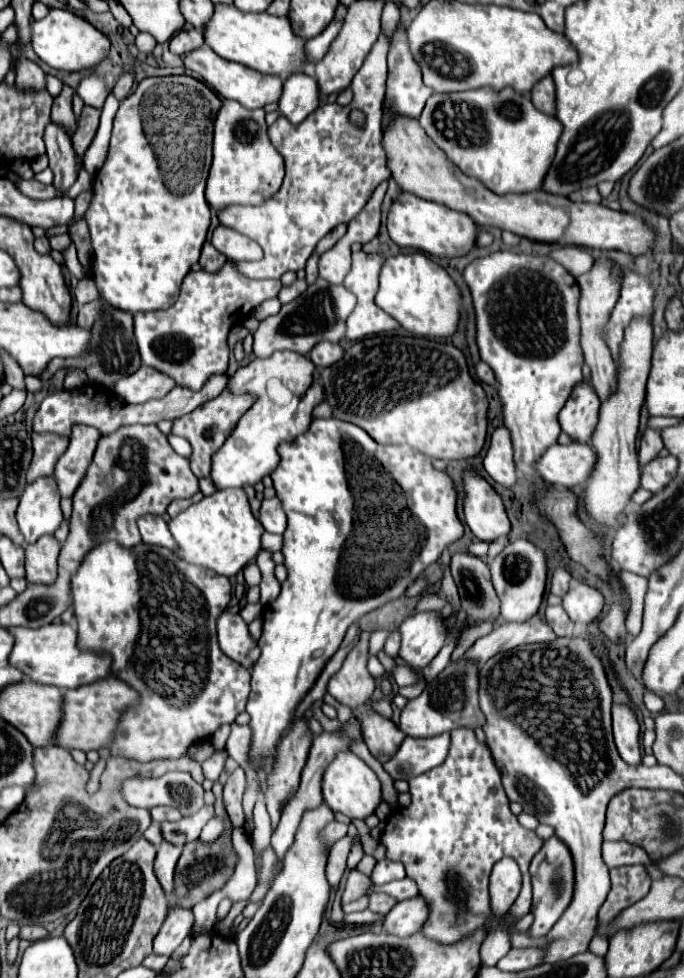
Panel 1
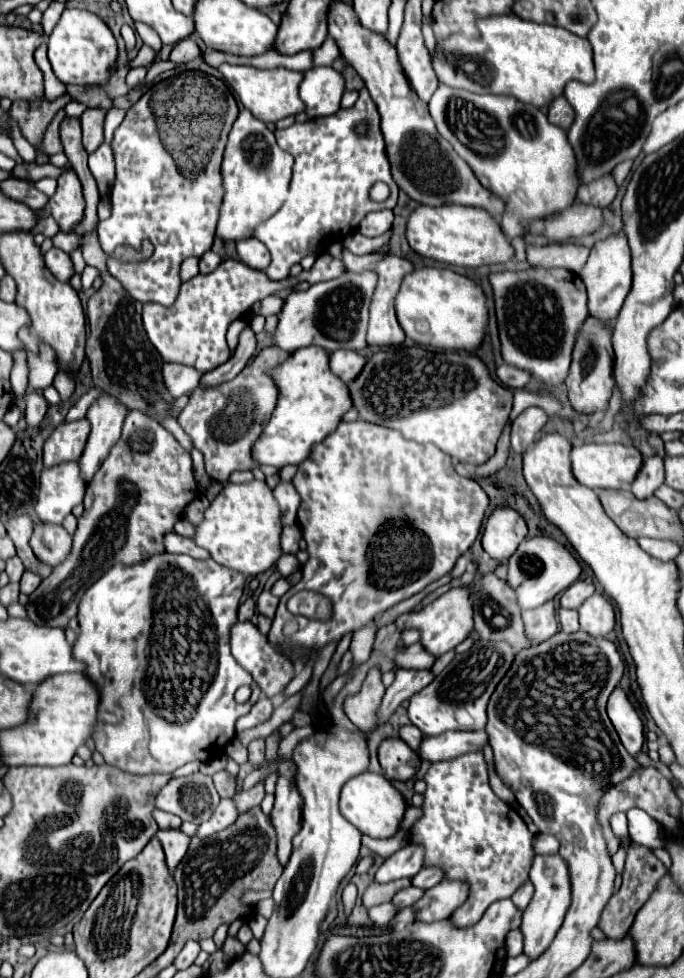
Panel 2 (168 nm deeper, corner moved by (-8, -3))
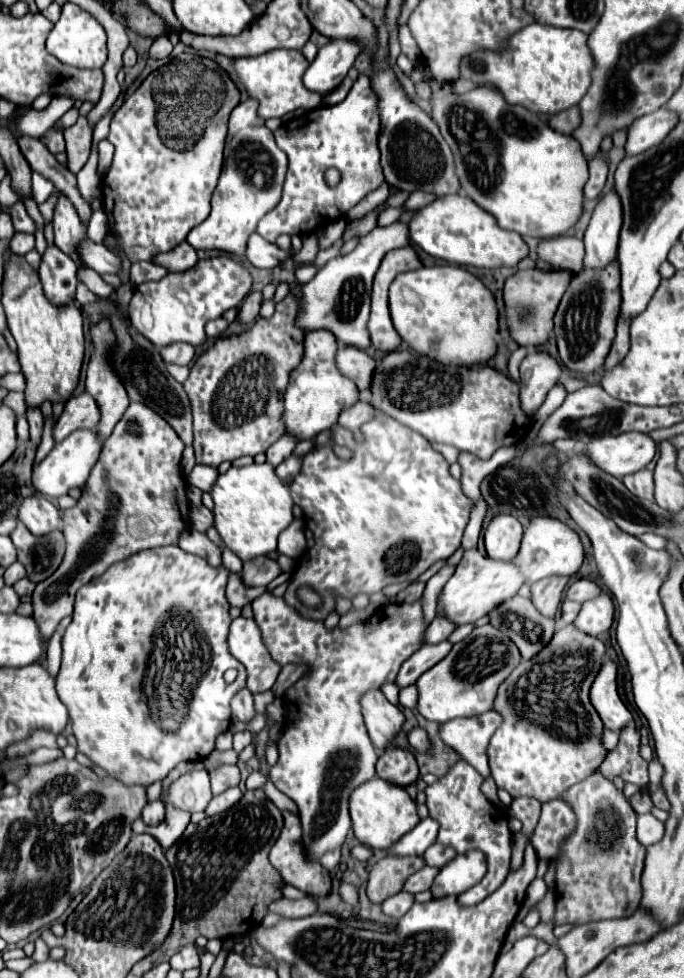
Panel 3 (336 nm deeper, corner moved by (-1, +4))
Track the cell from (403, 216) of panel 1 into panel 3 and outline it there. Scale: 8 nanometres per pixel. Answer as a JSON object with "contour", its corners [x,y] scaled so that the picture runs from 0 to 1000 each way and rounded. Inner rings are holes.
{"contour":[[[654,198],[615,213],[598,227],[601,245],[624,260],[671,272],[694,274],[732,274],[756,272],[759,266],[773,262],[773,254],[756,237],[741,237],[727,231],[727,225],[700,213],[686,200]]]}

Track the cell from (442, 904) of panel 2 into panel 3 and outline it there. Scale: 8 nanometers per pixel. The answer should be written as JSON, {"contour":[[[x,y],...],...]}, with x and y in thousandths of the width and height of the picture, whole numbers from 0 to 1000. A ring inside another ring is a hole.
{"contour":[[[686,869],[686,873],[668,873],[656,883],[651,883],[633,902],[633,916],[648,918],[674,914],[703,902],[709,896],[709,875],[700,871],[703,869]]]}

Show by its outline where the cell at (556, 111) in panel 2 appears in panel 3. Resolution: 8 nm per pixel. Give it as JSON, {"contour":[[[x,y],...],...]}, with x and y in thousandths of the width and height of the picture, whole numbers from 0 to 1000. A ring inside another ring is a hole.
{"contour":[[[838,108],[838,110],[832,110],[832,112],[820,115],[820,117],[806,119],[806,127],[803,129],[808,133],[820,135],[820,137],[835,137],[846,127],[849,127],[849,117],[846,117],[844,108]]]}

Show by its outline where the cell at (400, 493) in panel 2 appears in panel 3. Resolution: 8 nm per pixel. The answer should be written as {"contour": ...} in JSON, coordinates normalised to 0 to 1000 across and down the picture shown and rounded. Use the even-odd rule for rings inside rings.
{"contour":[[[557,421],[545,429],[534,431],[525,442],[531,446],[528,452],[522,452],[513,440],[493,434],[487,438],[487,448],[496,456],[510,458],[516,466],[499,470],[484,458],[461,456],[461,460],[446,466],[440,485],[425,493],[425,507],[446,528],[455,530],[449,532],[449,538],[461,548],[461,558],[446,564],[446,573],[437,575],[431,591],[417,605],[417,613],[446,632],[475,634],[481,626],[490,624],[490,609],[516,611],[525,605],[557,605],[566,597],[610,593],[633,575],[656,571],[671,560],[686,524],[694,515],[674,503],[671,491],[656,485],[656,474],[648,464],[639,462],[613,442],[598,440]],[[440,599],[452,599],[469,609],[463,622],[452,622],[434,611]]]}

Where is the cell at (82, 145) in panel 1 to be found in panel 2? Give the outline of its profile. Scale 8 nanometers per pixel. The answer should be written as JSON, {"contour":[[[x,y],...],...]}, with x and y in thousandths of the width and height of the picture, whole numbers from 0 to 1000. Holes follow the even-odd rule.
{"contour":[[[126,111],[117,120],[120,147],[129,157],[140,154],[152,144],[152,111]]]}

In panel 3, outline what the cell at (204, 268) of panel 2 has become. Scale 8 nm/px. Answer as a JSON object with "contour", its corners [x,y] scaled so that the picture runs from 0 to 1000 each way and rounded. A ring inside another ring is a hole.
{"contour":[[[265,247],[265,252],[256,252],[247,256],[247,260],[230,260],[230,264],[224,264],[224,270],[244,274],[244,278],[270,278],[285,272],[288,266],[291,264],[282,252],[276,252],[276,247]]]}

